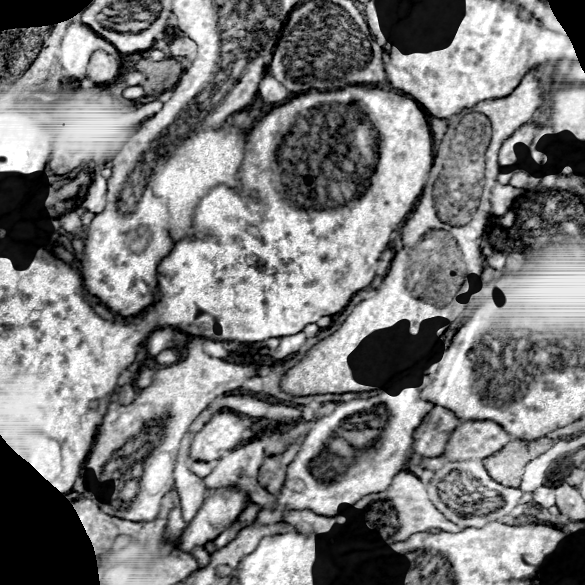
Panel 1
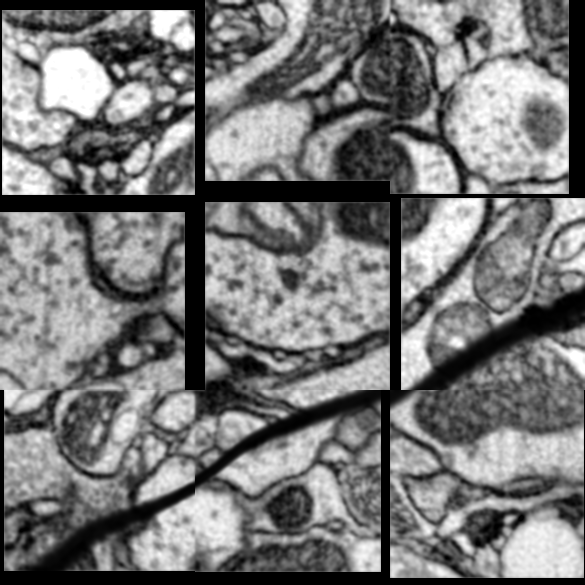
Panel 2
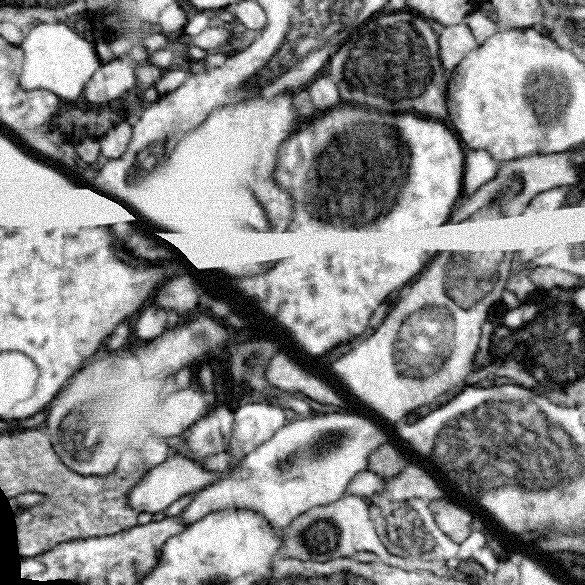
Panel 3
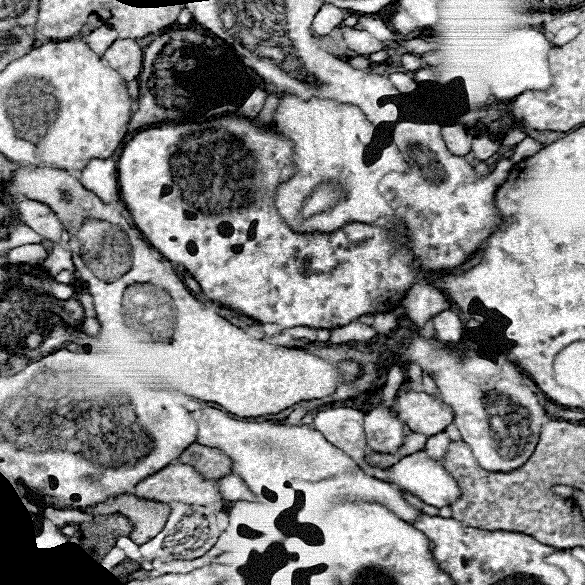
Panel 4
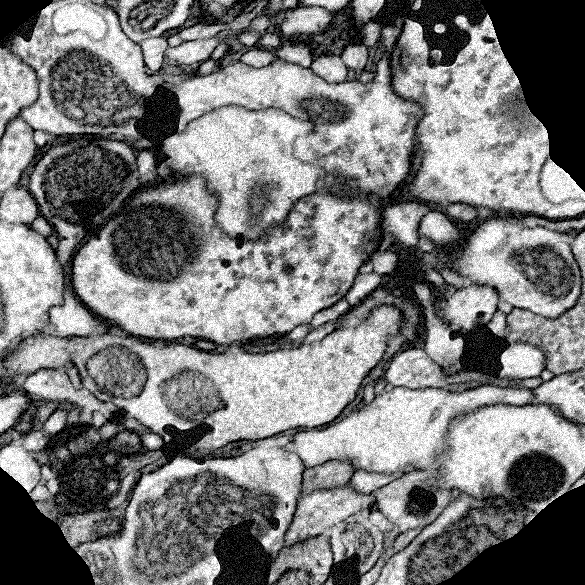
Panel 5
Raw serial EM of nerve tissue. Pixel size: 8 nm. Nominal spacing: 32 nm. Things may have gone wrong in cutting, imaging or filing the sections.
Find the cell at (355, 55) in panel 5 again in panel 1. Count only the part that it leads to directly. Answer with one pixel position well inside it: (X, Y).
(71, 221)

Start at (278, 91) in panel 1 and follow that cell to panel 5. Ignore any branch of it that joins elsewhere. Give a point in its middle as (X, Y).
(144, 159)

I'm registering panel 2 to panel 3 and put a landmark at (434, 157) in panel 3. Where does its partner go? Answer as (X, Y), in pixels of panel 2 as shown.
(432, 176)

